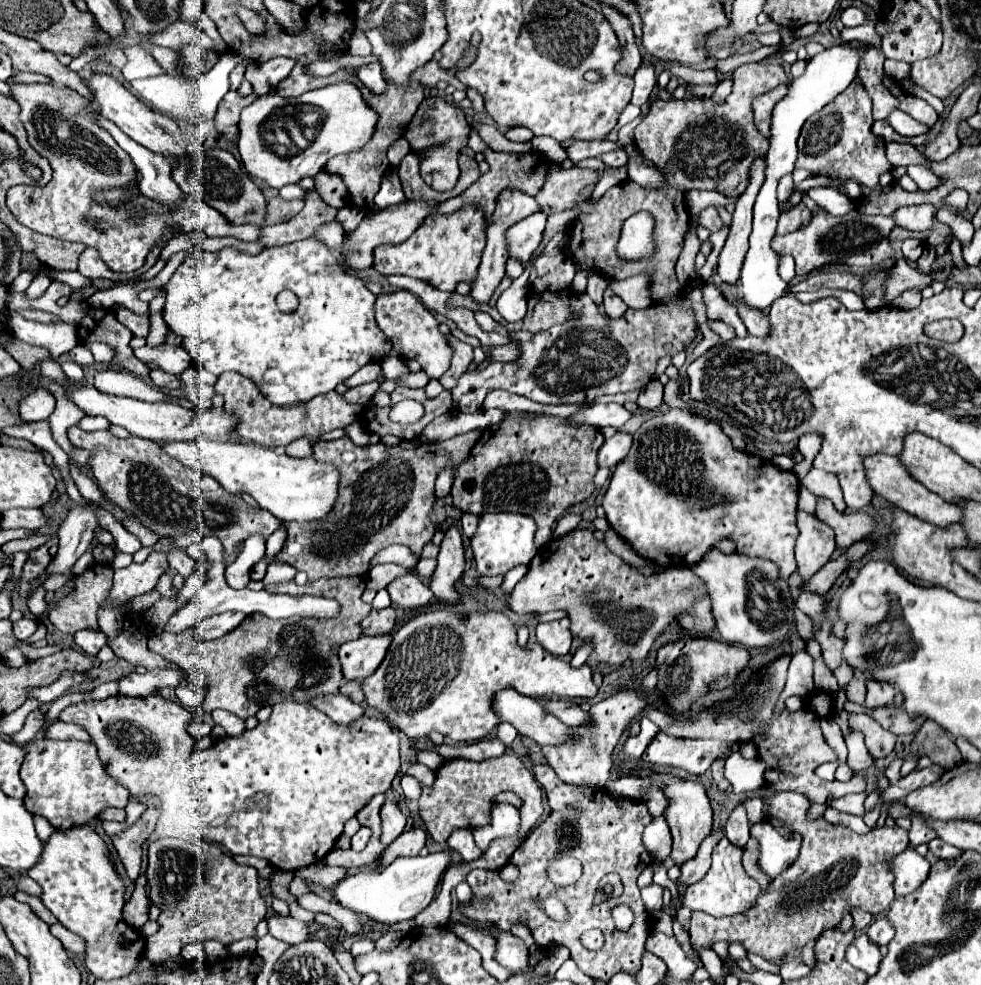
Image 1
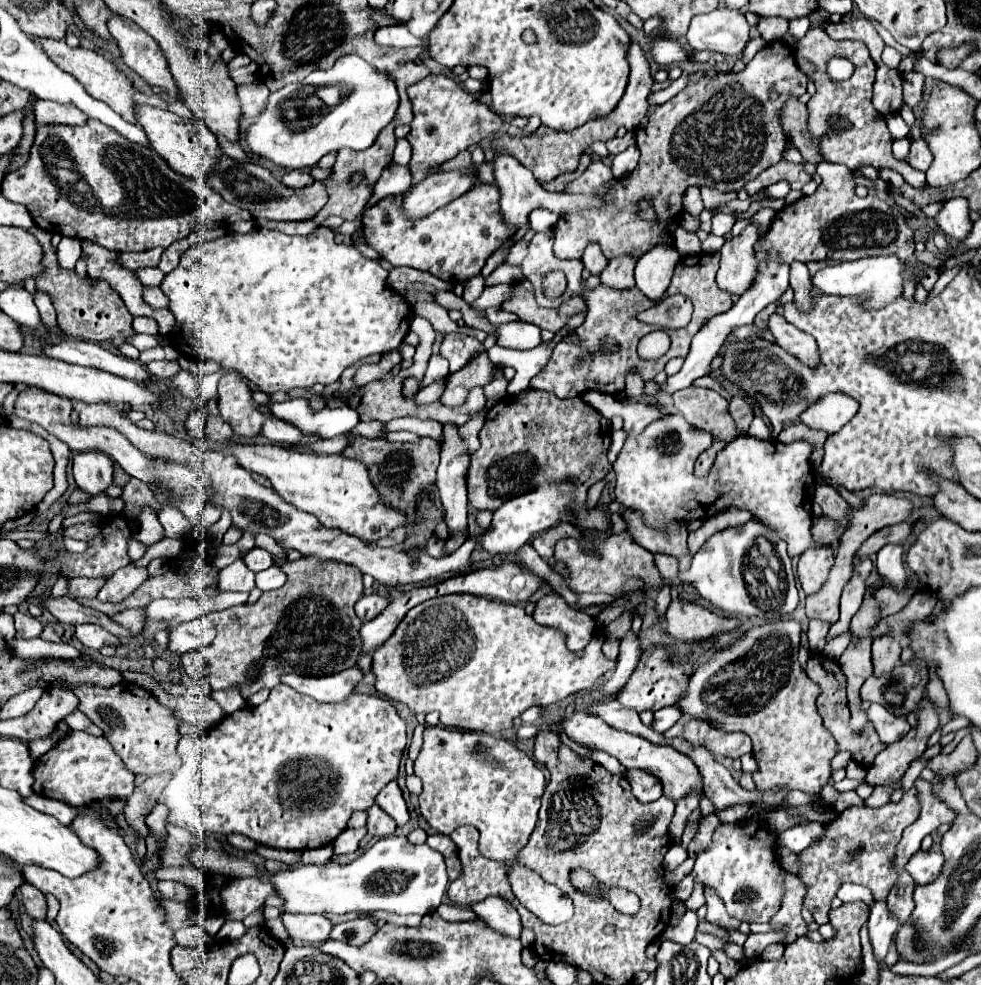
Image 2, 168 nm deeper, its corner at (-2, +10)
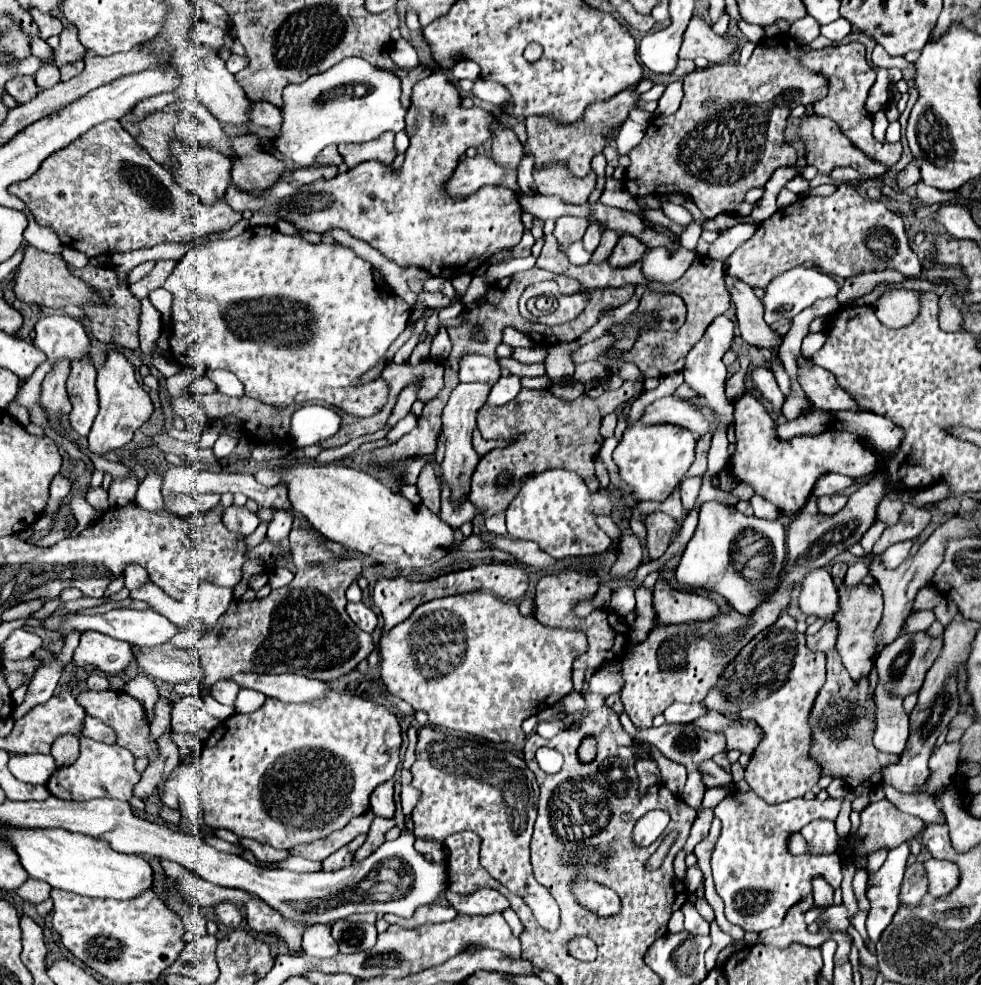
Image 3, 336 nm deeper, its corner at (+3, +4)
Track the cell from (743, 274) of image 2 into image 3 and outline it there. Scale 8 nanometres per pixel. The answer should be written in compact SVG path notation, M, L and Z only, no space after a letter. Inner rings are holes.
M726 276L726 290L730 294L732 304L736 306L736 320L738 320L738 328L740 328L740 336L758 348L778 348L780 338L776 332L770 330L770 326L764 322L762 314L764 314L764 306L760 302L760 298L754 294L754 290L744 284L738 278Z

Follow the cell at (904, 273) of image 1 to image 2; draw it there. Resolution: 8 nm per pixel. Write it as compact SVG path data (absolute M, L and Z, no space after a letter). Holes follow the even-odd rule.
M821 162L817 164L817 174L823 180L817 186L815 194L803 196L787 208L779 210L769 226L769 232L757 240L755 256L759 262L763 262L769 252L777 252L777 262L781 264L791 264L795 260L843 262L881 254L897 254L901 262L925 266L925 278L921 278L925 290L929 290L937 282L939 270L915 258L913 230L907 226L901 208L877 196L859 198L855 194L855 172L851 172L847 166Z

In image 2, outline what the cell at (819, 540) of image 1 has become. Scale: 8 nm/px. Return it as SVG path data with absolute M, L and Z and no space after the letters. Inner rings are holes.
M811 546L809 550L805 550L801 554L797 574L799 574L801 588L805 590L807 596L821 590L821 586L825 584L825 578L829 576L829 570L831 570L833 562L835 562L835 558L833 558L831 548Z

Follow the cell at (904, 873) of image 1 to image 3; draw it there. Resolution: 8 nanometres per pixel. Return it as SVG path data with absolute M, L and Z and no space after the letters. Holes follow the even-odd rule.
M930 858L924 862L924 868L928 874L928 894L932 894L934 898L946 896L958 886L960 870L954 862Z

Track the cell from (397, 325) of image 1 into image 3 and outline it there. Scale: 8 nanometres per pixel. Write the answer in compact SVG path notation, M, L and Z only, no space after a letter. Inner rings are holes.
M464 354L458 360L458 376L460 382L486 382L492 386L500 378L500 368L498 362L488 356Z

